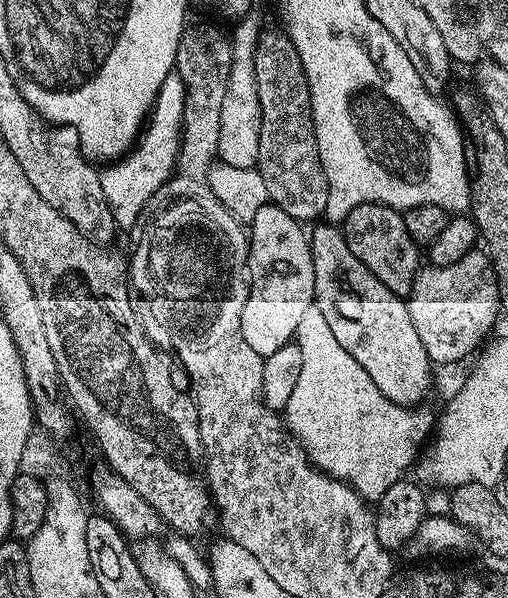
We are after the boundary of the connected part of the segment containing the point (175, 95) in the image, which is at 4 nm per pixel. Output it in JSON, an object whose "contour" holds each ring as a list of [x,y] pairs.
{"contour":[[[174,71],[167,75],[167,79],[163,79],[163,87],[153,103],[139,140],[126,156],[106,164],[100,170],[103,195],[107,195],[107,203],[111,207],[111,215],[118,230],[132,230],[147,199],[151,199],[151,195],[155,195],[155,191],[163,187],[166,179],[173,176],[177,168],[177,153],[181,150],[184,106],[185,88],[181,76]]]}

